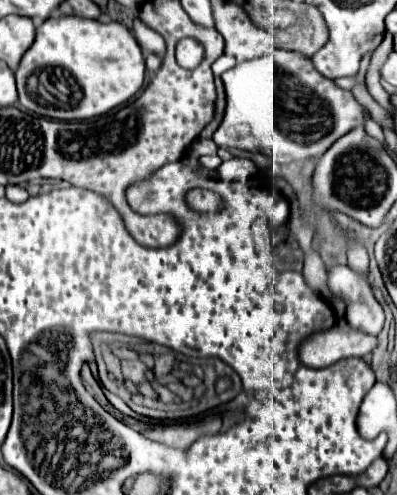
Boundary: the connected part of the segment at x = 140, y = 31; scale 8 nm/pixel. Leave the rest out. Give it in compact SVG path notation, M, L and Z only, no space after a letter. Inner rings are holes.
M134 17L134 35L138 39L138 43L158 55L164 55L164 39L150 27L146 27L138 17Z

